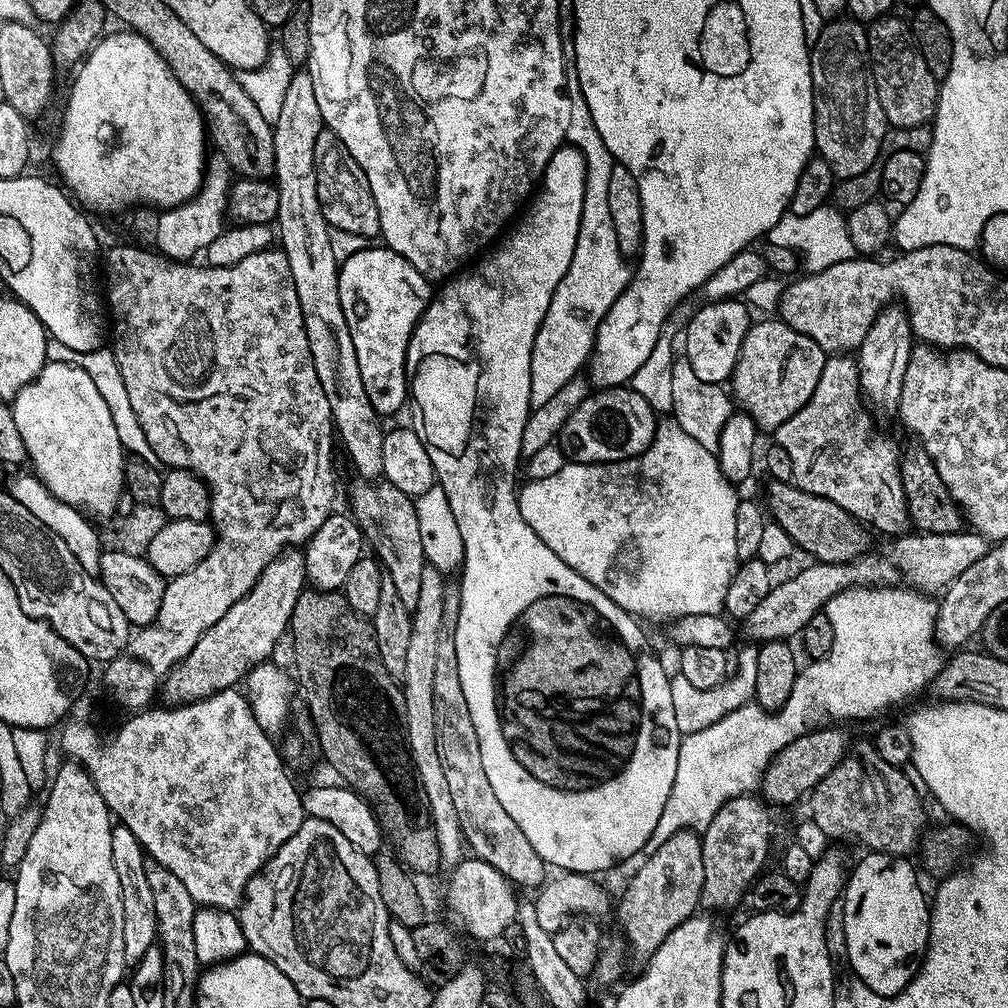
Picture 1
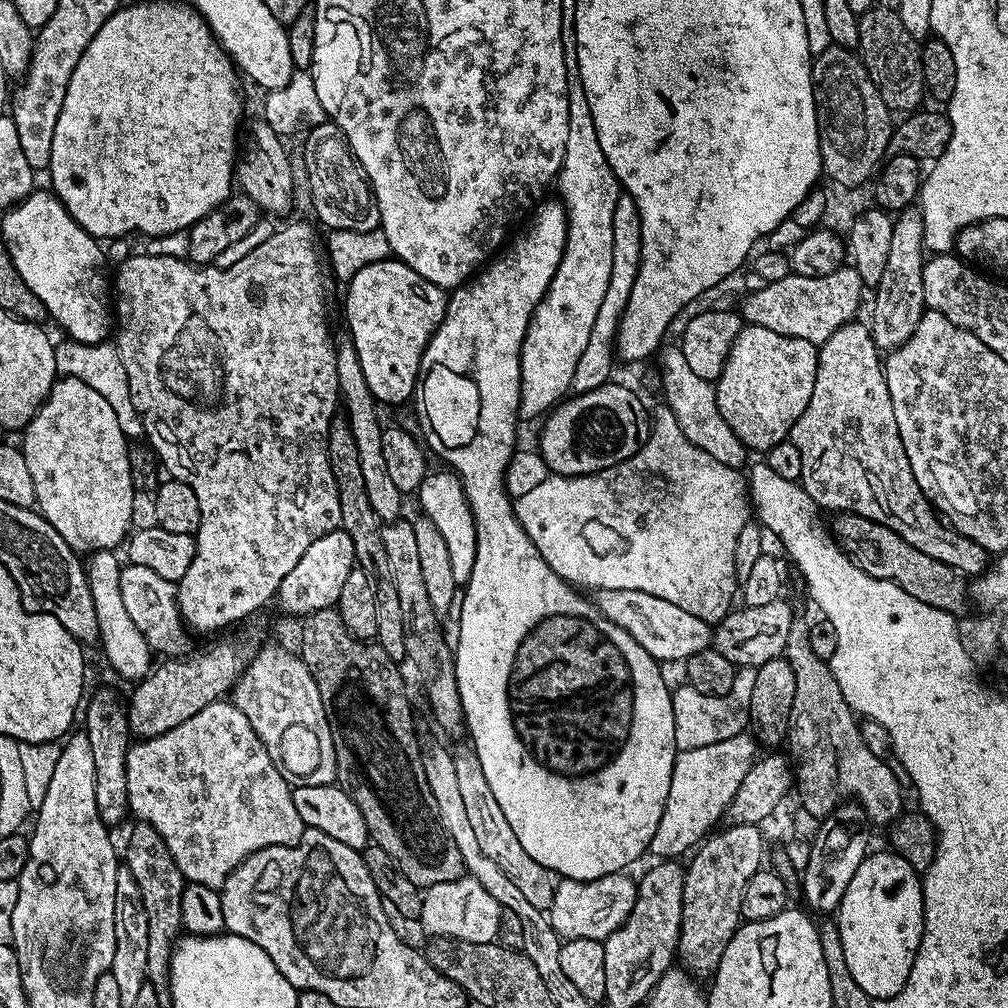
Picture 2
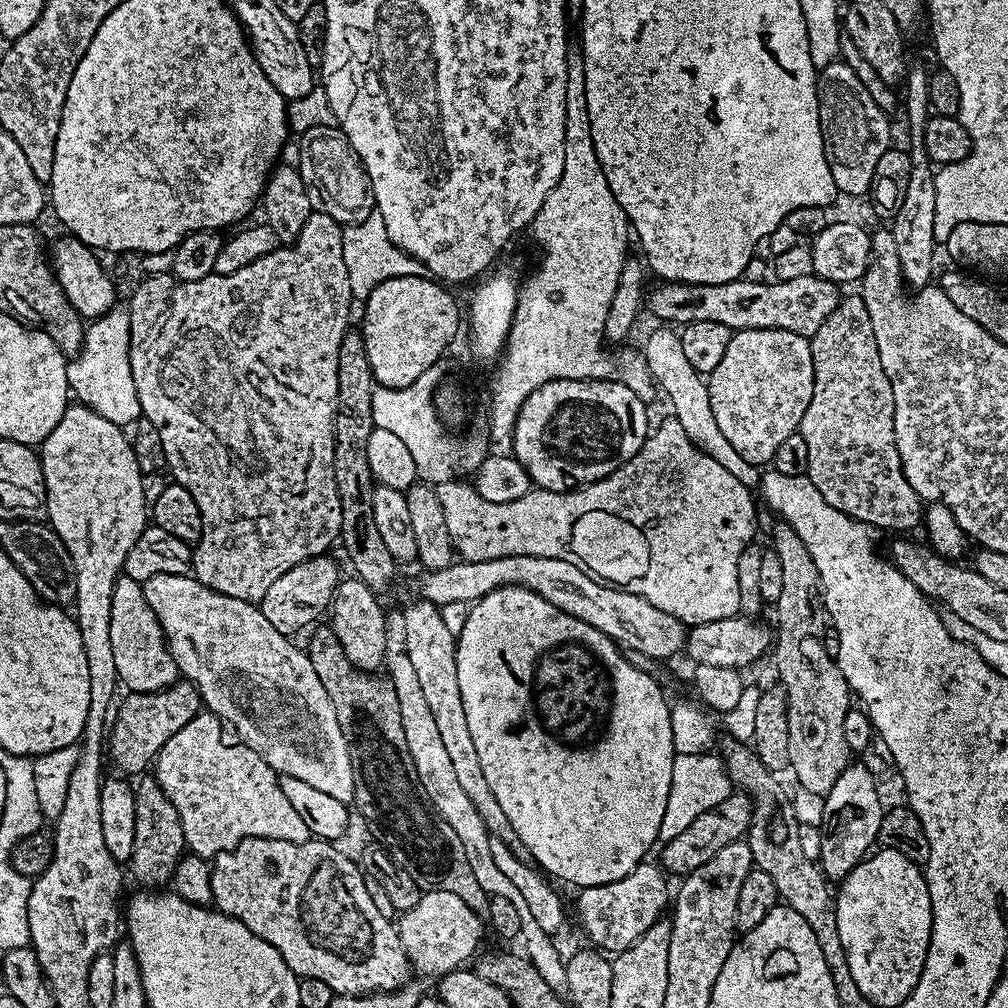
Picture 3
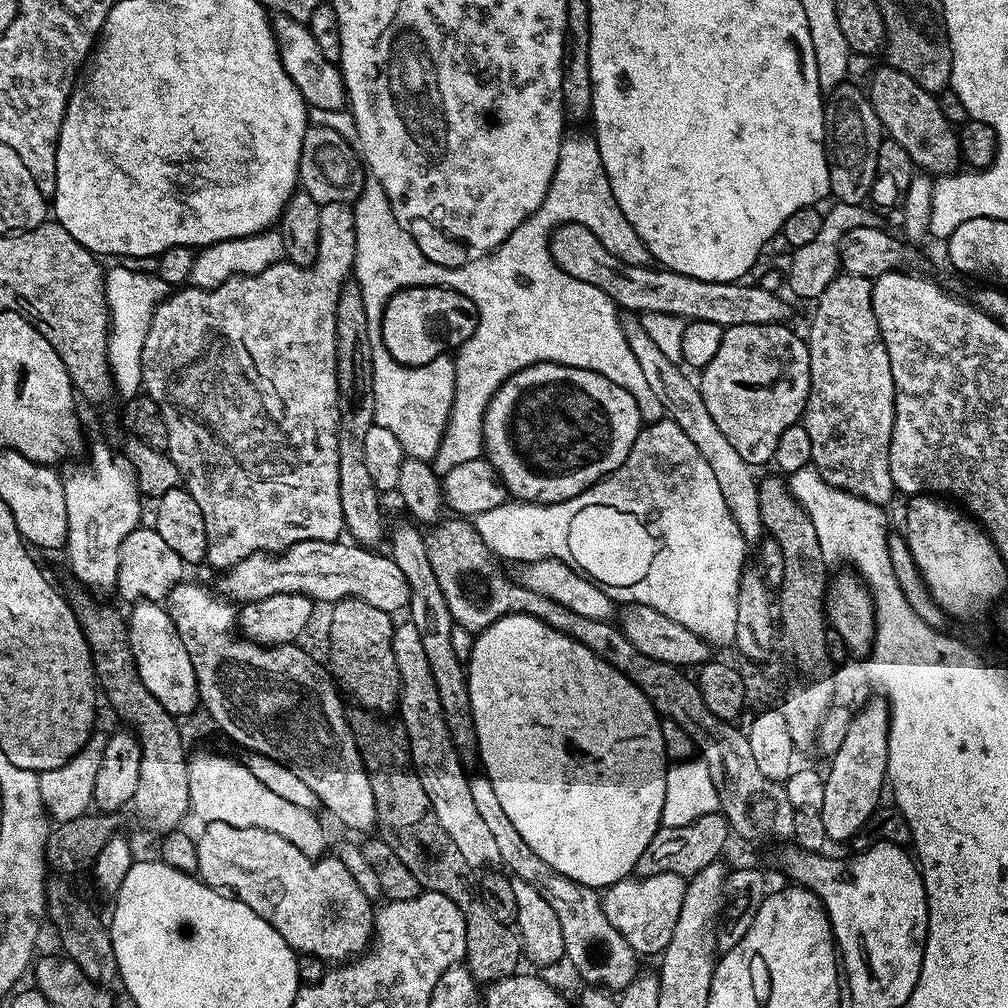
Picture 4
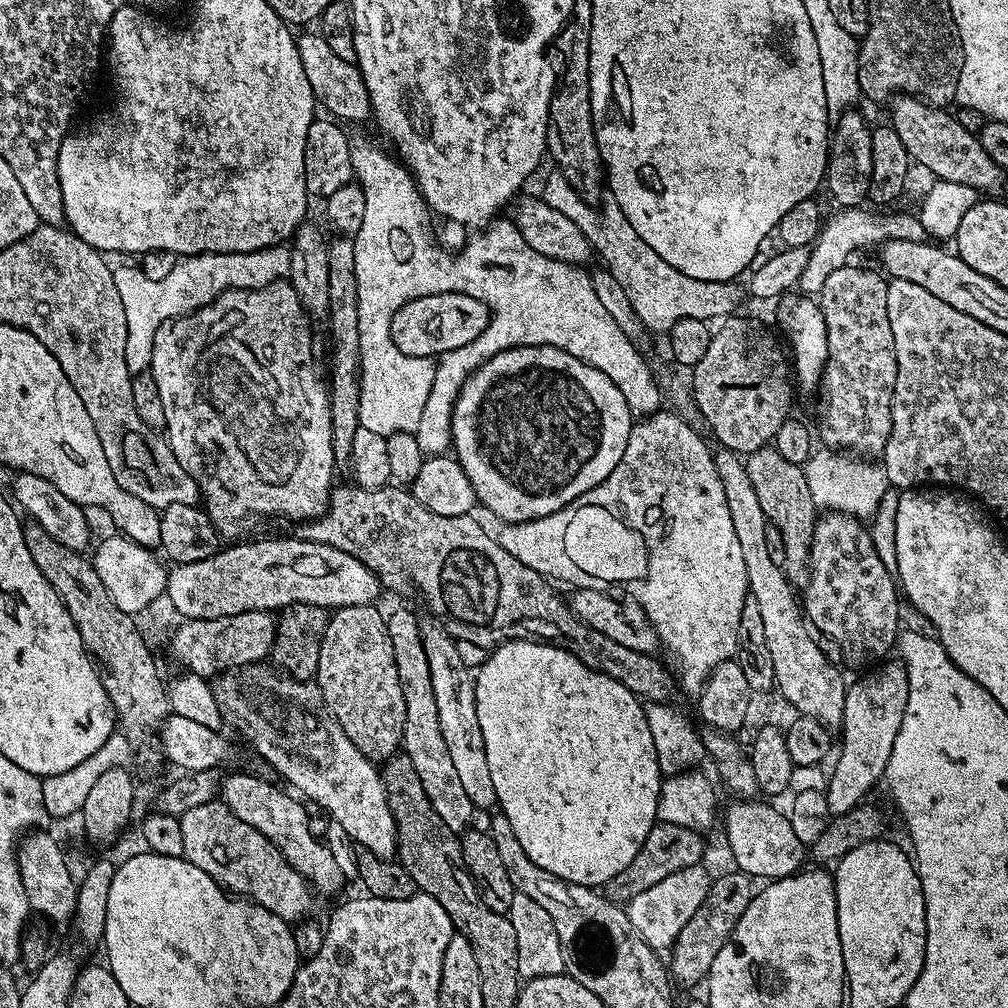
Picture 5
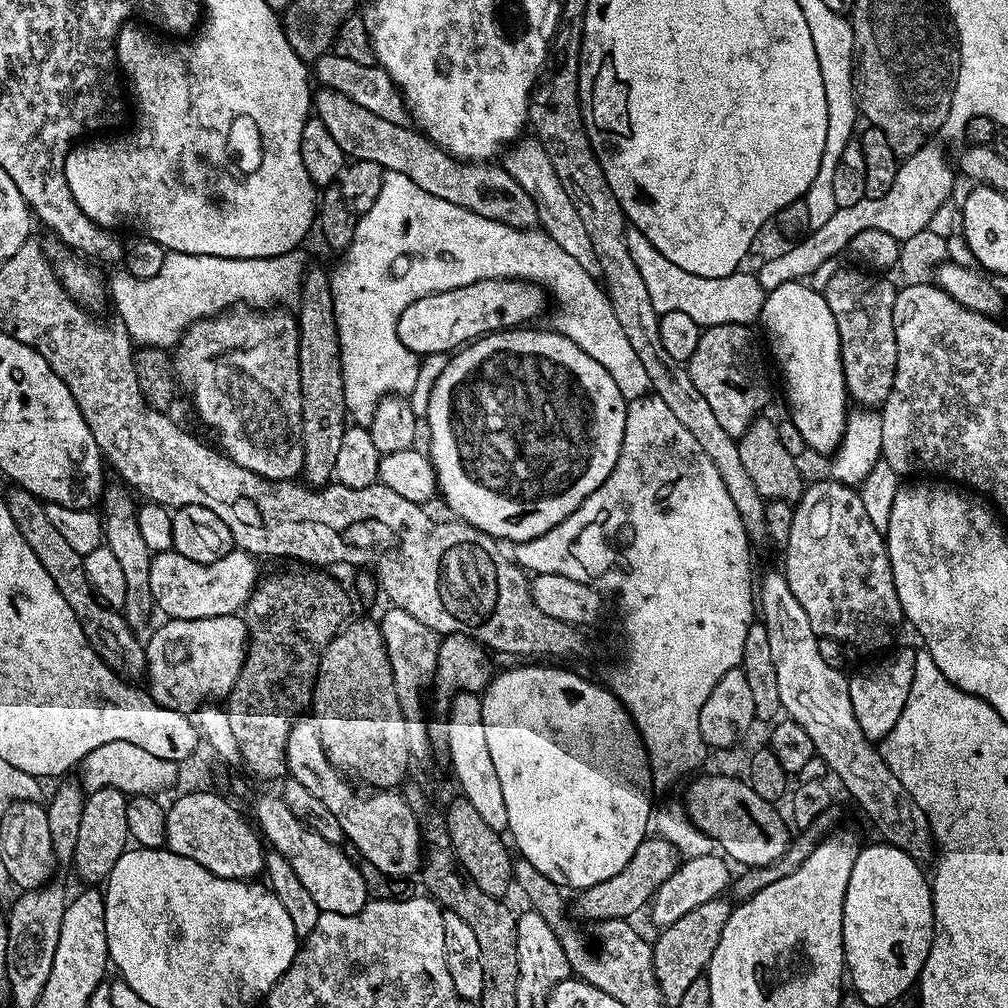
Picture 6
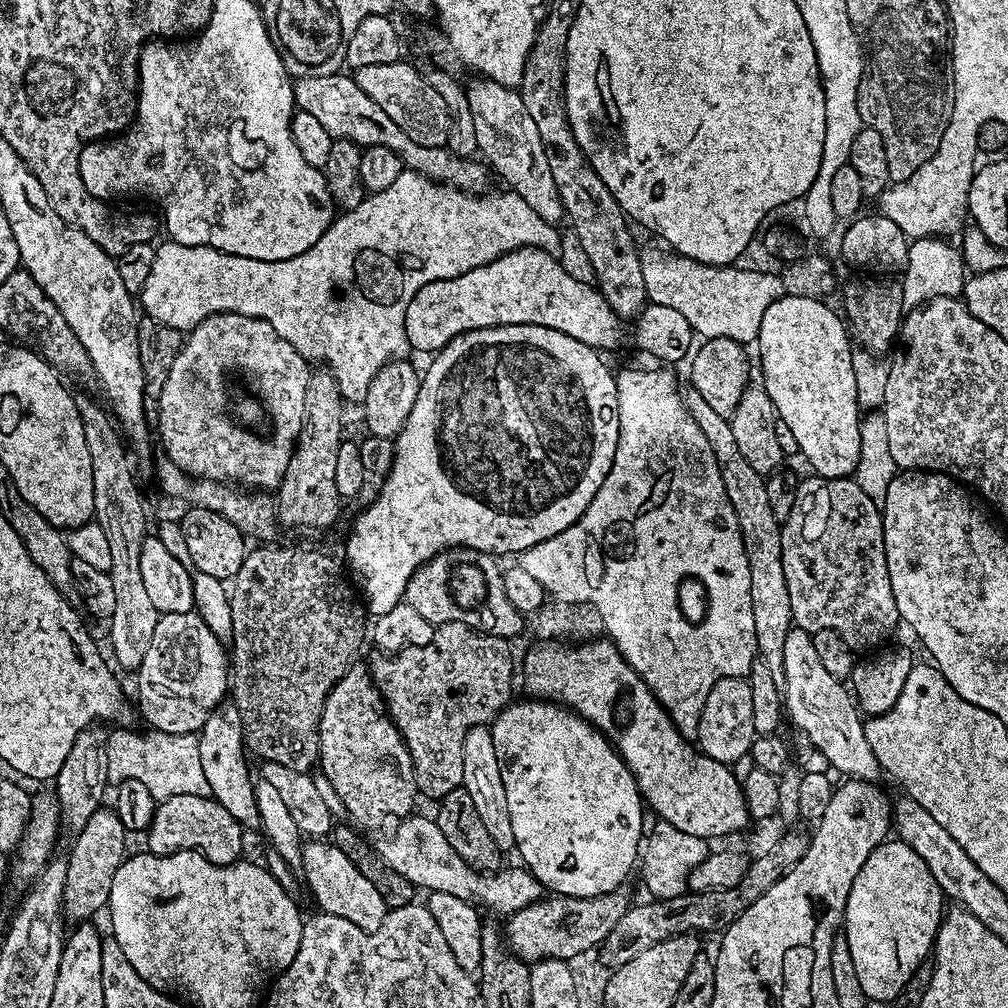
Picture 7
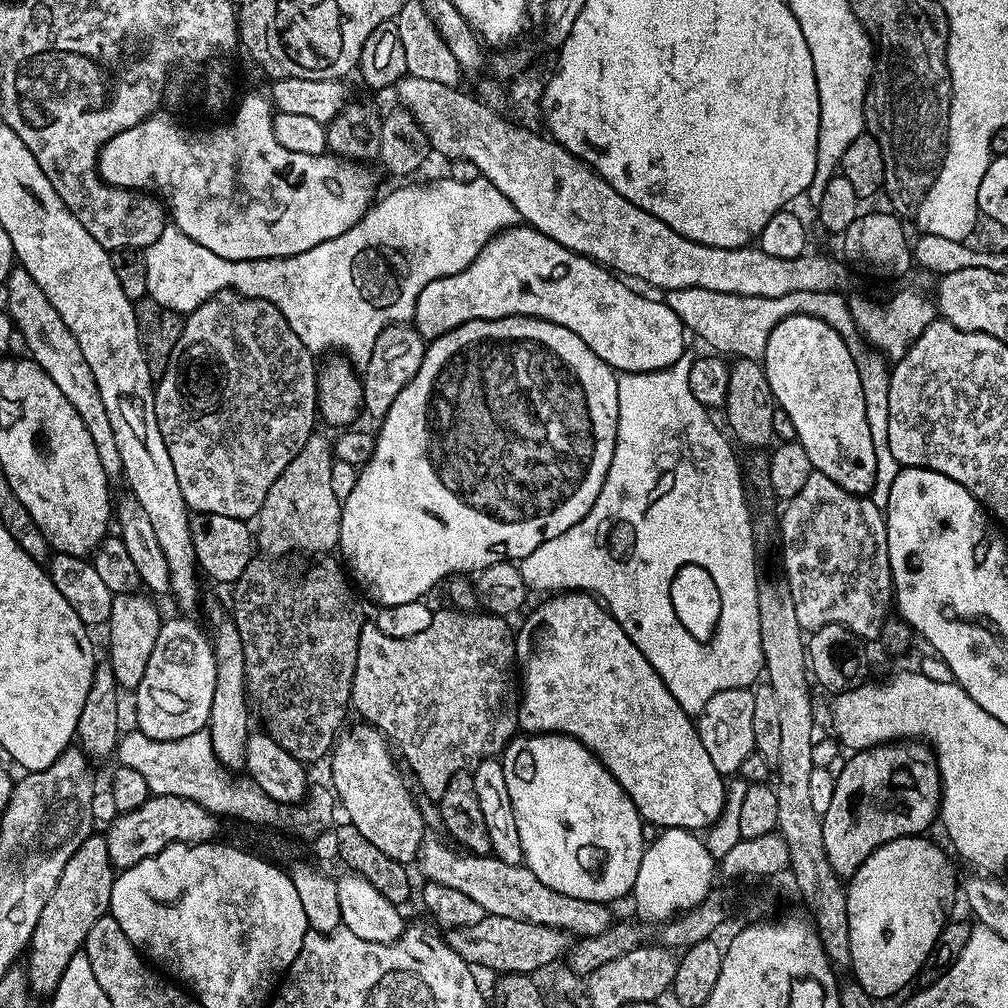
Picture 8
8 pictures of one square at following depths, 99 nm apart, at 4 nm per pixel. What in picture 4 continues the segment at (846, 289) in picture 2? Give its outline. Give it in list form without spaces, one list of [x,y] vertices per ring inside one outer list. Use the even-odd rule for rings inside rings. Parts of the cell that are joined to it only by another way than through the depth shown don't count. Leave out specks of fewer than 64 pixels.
[[[561,224],[553,228],[547,243],[552,252],[552,261],[570,278],[578,278],[582,282],[590,282],[600,294],[609,296],[617,309],[647,314],[657,312],[667,316],[680,316],[685,322],[701,320],[722,324],[725,328],[742,326],[743,324],[778,324],[787,321],[788,308],[784,305],[782,295],[760,288],[759,283],[729,282],[726,280],[699,280],[681,272],[669,272],[667,268],[649,266],[648,264],[627,264],[620,257],[610,254],[608,245],[598,242],[584,224]]]

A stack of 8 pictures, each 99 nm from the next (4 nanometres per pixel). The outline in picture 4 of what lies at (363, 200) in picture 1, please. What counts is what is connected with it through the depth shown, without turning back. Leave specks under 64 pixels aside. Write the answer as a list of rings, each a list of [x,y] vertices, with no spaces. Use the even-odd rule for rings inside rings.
[[[312,124],[302,138],[302,154],[300,155],[299,187],[314,202],[329,204],[342,202],[352,204],[360,199],[360,191],[364,189],[366,168],[358,155],[357,149],[342,134],[330,130],[321,124]]]

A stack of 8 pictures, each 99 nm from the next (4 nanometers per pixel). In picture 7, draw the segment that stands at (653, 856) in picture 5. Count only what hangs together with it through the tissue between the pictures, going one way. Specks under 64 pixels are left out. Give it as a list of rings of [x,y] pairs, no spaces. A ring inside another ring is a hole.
[[[621,886],[597,896],[547,895],[511,913],[507,917],[508,925],[503,925],[502,939],[508,951],[525,962],[569,960],[582,950],[599,949],[628,908],[634,904],[634,898],[626,889]]]

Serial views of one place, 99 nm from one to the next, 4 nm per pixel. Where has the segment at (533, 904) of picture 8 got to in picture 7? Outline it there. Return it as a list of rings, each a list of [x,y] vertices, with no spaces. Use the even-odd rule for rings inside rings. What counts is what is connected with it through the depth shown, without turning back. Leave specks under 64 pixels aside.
[[[409,814],[403,817],[397,823],[400,825],[397,826],[396,833],[384,845],[379,845],[378,851],[391,868],[398,870],[398,874],[402,874],[402,878],[409,880],[417,889],[427,890],[428,892],[441,892],[442,894],[454,894],[463,900],[472,901],[477,906],[485,904],[486,907],[493,908],[496,912],[504,912],[503,914],[517,912],[541,899],[542,885],[527,868],[523,866],[517,866],[517,868],[504,866],[498,872],[474,870],[466,862],[462,862],[462,858],[458,858],[454,846],[450,846],[450,842],[446,842],[446,834],[442,834],[442,830],[437,826],[435,819],[428,817],[427,820],[424,816],[416,815]]]

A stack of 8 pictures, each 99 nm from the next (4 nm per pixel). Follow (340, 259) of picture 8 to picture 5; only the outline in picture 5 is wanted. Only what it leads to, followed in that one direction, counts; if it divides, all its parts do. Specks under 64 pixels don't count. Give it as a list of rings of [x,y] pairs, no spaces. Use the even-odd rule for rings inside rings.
[[[363,127],[353,128],[356,129],[348,132],[350,162],[355,183],[366,194],[366,218],[362,218],[362,230],[358,230],[354,237],[354,274],[358,274],[361,427],[384,437],[398,432],[410,432],[415,435],[419,449],[426,456],[445,455],[451,447],[452,410],[461,386],[474,370],[494,354],[518,346],[558,346],[566,350],[566,354],[574,354],[574,358],[594,366],[594,370],[602,370],[602,374],[606,374],[606,378],[610,378],[610,382],[622,390],[622,398],[626,398],[626,406],[630,406],[633,417],[647,418],[661,411],[662,388],[656,385],[656,380],[644,361],[645,357],[633,346],[630,338],[618,330],[618,322],[614,322],[602,307],[602,302],[594,294],[591,275],[587,271],[584,273],[583,267],[563,264],[538,254],[538,250],[530,250],[516,225],[508,218],[497,219],[491,226],[477,231],[480,233],[470,237],[457,256],[443,252],[428,233],[430,209],[424,203],[424,196],[411,172],[395,155],[387,156],[382,149],[372,144],[371,138],[360,129]],[[284,246],[263,248],[253,252],[202,252],[198,256],[186,256],[177,259],[174,270],[170,270],[167,278],[154,282],[140,273],[139,267],[113,267],[114,286],[118,286],[118,294],[122,297],[122,306],[126,309],[126,366],[133,374],[149,371],[152,363],[152,347],[156,331],[160,325],[169,323],[181,316],[186,316],[196,309],[211,304],[223,292],[231,288],[265,288],[276,280],[285,279],[288,271],[289,249]],[[443,292],[466,294],[487,304],[490,315],[485,330],[466,346],[446,351],[437,359],[403,354],[393,340],[394,314],[411,300]]]

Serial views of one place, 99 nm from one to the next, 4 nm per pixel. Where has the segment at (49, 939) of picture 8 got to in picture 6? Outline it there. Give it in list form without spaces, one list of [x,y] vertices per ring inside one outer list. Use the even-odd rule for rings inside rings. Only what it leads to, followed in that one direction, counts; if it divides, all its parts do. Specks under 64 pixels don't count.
[[[103,788],[85,795],[82,823],[78,829],[78,846],[72,855],[74,869],[85,880],[85,885],[96,886],[107,881],[110,870],[114,870],[114,862],[118,862],[120,855],[129,847],[126,822],[128,802],[129,797],[117,788]]]

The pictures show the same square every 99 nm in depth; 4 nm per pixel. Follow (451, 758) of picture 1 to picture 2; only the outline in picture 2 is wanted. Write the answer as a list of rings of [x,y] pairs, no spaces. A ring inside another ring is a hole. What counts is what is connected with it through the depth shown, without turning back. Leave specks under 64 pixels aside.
[[[475,751],[456,752],[453,755],[454,774],[458,777],[458,790],[462,793],[462,802],[466,805],[466,814],[470,818],[470,826],[474,830],[474,835],[478,837],[478,846],[482,846],[482,854],[490,858],[518,886],[518,891],[534,906],[539,912],[547,913],[548,907],[554,902],[554,890],[557,881],[553,873],[542,867],[530,854],[526,854],[522,842],[514,834],[510,822],[506,822],[506,814],[502,814],[502,806],[494,799],[494,794],[490,790],[490,782],[486,782],[486,774],[482,774],[482,766],[478,762]]]

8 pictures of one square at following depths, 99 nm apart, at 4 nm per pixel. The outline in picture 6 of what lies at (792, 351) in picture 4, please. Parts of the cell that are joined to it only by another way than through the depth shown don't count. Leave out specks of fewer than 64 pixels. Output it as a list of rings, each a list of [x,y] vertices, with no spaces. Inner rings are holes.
[[[714,324],[705,327],[698,347],[686,362],[694,386],[706,398],[714,418],[726,434],[739,438],[768,404],[768,372],[764,369],[764,352],[753,329],[746,324]]]

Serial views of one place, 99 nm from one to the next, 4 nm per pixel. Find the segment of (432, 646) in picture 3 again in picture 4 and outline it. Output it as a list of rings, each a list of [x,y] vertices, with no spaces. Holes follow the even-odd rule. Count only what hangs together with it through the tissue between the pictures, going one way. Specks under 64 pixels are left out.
[[[473,775],[468,785],[474,807],[478,809],[478,815],[486,821],[494,843],[498,845],[500,864],[512,876],[522,878],[522,882],[534,886],[534,890],[538,890],[538,894],[542,894],[542,898],[550,902],[554,914],[558,914],[567,963],[572,963],[573,970],[584,979],[585,985],[623,990],[638,975],[638,967],[636,968],[638,954],[626,942],[626,938],[622,938],[622,934],[618,934],[618,930],[610,926],[610,920],[604,914],[601,893],[595,888],[558,874],[550,866],[546,866],[546,862],[542,862],[542,858],[538,858],[538,854],[534,854],[534,850],[526,846],[526,842],[522,842],[522,834],[514,830],[514,822],[510,822],[506,810],[502,810],[498,793],[495,792],[487,776]]]

